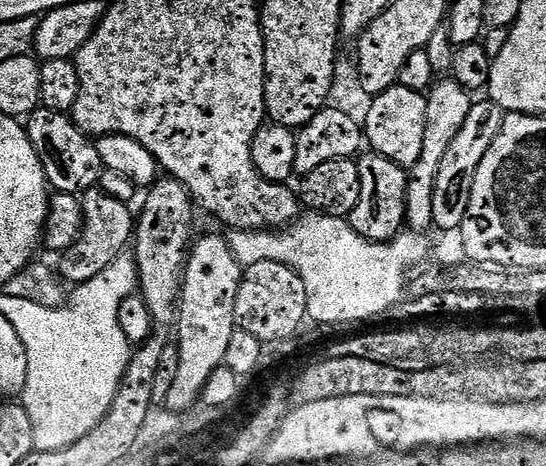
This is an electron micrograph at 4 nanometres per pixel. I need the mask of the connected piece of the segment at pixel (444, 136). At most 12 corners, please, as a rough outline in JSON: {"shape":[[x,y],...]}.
{"shape":[[442,76],[426,94],[424,152],[408,170],[406,222],[436,218],[440,164],[472,105],[471,91]]}

